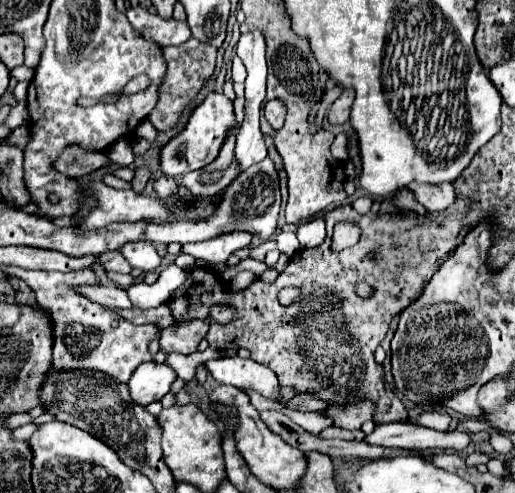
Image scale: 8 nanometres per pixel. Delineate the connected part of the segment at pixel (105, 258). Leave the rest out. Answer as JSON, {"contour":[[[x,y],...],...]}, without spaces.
{"contour":[[[115,250],[115,252],[105,252],[105,254],[99,256],[99,260],[101,260],[101,264],[103,264],[107,270],[113,270],[113,272],[129,274],[129,272],[133,270],[131,264],[121,256],[119,250]]]}

